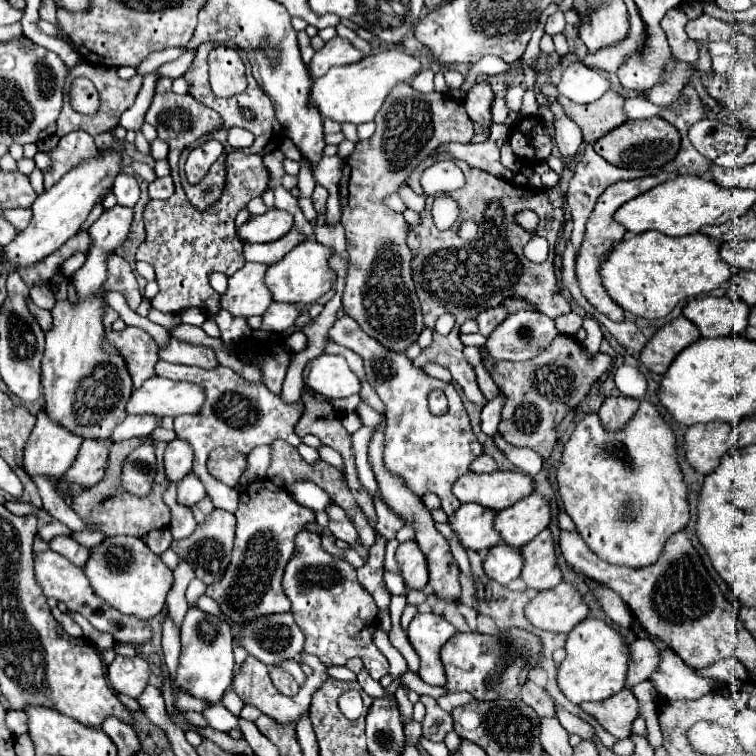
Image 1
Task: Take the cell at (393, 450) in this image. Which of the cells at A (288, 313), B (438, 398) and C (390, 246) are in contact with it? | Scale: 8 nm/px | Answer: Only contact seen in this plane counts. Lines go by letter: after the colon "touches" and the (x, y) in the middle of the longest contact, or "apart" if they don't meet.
A: apart
B: touches (446, 402)
C: touches (373, 337)

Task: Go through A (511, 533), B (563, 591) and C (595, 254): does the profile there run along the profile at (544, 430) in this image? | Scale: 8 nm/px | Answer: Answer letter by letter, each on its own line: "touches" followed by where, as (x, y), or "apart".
A: apart
B: apart
C: apart

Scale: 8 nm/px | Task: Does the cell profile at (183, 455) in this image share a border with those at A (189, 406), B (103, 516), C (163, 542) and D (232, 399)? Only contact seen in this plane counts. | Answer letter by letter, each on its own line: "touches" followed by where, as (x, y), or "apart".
A: apart
B: touches (163, 464)
C: apart
D: touches (191, 449)

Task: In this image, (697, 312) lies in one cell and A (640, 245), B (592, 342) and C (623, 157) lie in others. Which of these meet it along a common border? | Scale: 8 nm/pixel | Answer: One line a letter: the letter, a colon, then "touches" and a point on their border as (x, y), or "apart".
A: touches (697, 296)
B: apart
C: apart

